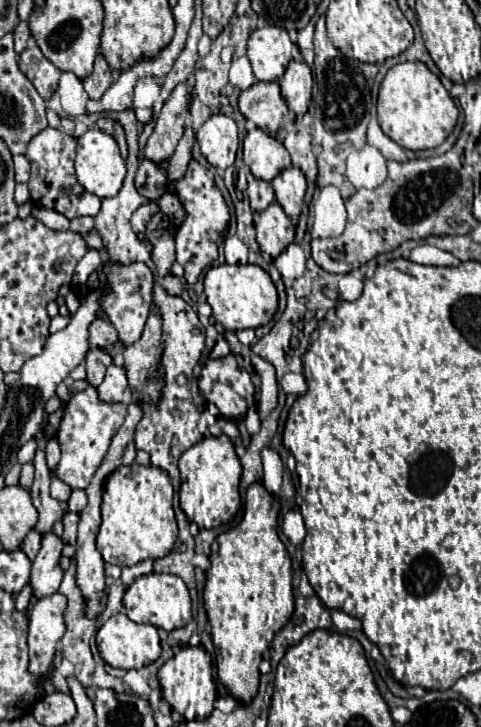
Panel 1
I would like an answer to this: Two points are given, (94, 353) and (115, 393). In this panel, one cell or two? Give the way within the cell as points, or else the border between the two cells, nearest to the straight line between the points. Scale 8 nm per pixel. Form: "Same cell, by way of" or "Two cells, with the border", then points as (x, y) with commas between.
Two cells, with the border (97, 389), (97, 386), (105, 379), (107, 368), (114, 364)

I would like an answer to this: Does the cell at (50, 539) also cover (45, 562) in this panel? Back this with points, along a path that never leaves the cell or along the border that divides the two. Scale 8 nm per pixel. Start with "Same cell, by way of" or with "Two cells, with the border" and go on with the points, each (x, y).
Same cell, by way of (47, 562)

